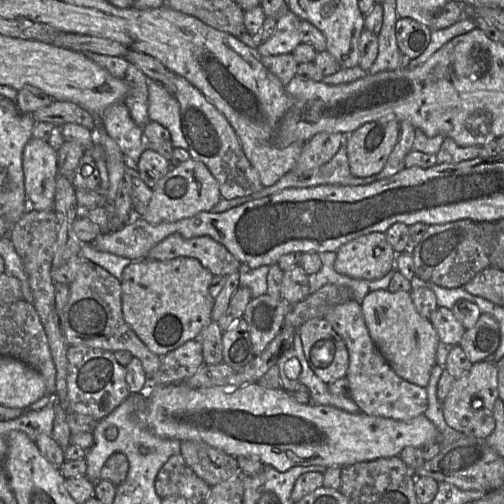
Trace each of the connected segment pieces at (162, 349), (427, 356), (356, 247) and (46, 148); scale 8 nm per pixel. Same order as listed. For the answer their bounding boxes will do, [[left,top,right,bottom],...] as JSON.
[[121,258,214,357],[360,290,440,387],[334,232,395,280],[22,137,58,210]]

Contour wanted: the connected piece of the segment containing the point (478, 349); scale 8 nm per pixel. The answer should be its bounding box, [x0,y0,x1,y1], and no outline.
[459,313,500,363]

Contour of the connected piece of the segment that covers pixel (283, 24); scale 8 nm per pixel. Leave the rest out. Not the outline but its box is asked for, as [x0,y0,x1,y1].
[256,10,301,57]

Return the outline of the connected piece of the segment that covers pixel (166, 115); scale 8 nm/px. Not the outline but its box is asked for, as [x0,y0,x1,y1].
[148,78,188,150]

